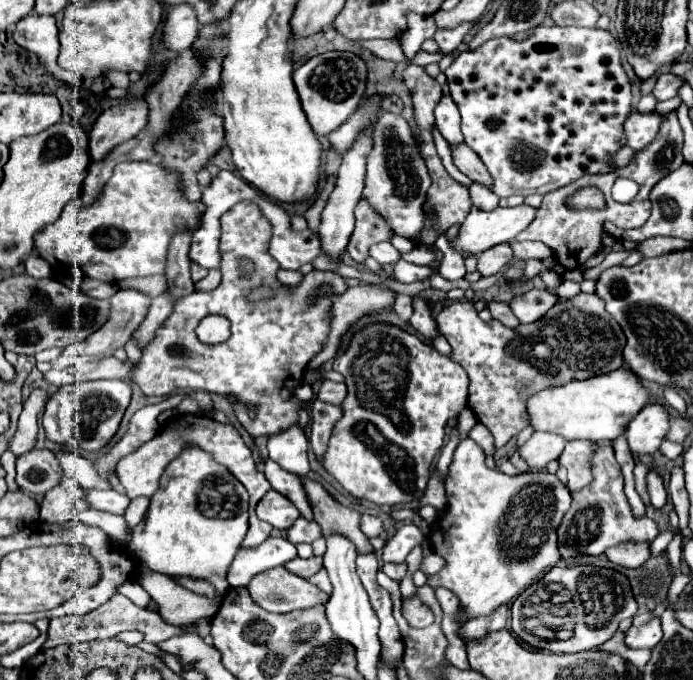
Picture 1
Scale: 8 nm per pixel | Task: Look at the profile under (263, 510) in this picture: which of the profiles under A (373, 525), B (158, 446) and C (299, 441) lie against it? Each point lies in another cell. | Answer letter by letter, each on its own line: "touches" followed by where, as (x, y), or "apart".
A: apart
B: touches (255, 510)
C: apart

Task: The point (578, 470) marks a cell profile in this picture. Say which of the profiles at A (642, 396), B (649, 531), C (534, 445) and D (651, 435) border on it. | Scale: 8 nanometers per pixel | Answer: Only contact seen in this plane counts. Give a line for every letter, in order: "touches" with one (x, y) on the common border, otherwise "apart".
A: touches (583, 439)
B: touches (592, 472)
C: touches (562, 450)
D: apart

